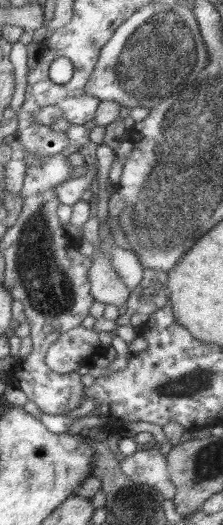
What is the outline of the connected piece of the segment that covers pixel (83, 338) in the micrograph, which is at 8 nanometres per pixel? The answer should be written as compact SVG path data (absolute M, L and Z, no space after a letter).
M81 325L58 336L45 354L45 365L64 375L76 372L80 366L90 366L105 355L106 347L98 340L98 332Z

